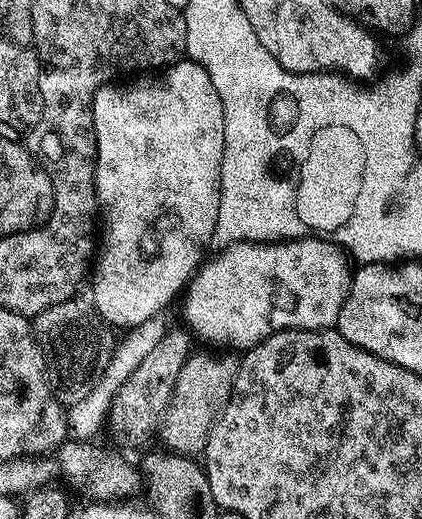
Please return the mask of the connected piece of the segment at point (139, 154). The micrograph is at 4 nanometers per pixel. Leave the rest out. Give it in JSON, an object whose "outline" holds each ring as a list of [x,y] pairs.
{"outline":[[[183,60],[176,63],[175,66],[167,66],[161,71],[151,82],[142,82],[146,80],[134,80],[131,86],[118,86],[122,84],[107,84],[101,86],[96,92],[96,96],[92,100],[92,120],[94,121],[94,135],[96,136],[96,168],[94,169],[94,191],[98,194],[98,205],[100,207],[101,217],[106,217],[106,239],[101,239],[100,249],[96,254],[96,265],[92,270],[92,278],[94,274],[94,306],[97,317],[103,323],[114,326],[142,326],[149,318],[154,318],[174,297],[181,295],[185,291],[189,281],[194,277],[199,266],[204,261],[202,253],[206,250],[206,245],[209,247],[214,241],[214,229],[216,228],[216,220],[220,212],[220,184],[222,183],[222,157],[224,156],[224,104],[220,104],[220,92],[216,92],[216,88],[212,85],[212,76],[208,76],[208,72],[204,72],[204,68],[198,62]]]}

